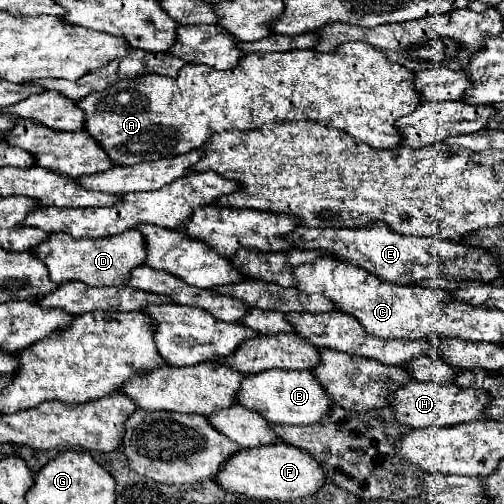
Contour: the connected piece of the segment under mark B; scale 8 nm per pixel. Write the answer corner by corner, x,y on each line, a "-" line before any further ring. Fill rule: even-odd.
265,370
259,374
245,374
235,404
261,414
269,424
305,426
321,422
333,402
329,400
321,384
309,374
309,370

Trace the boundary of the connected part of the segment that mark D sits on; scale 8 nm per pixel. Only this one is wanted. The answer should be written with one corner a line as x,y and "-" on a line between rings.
129,230
121,232
117,236
109,238
73,238
69,234
49,234
47,240
37,244
37,248
31,250
49,270
49,276
55,284
63,282
83,282
91,286
117,286
125,284
129,278
129,272
143,264
145,260
145,240
141,232

